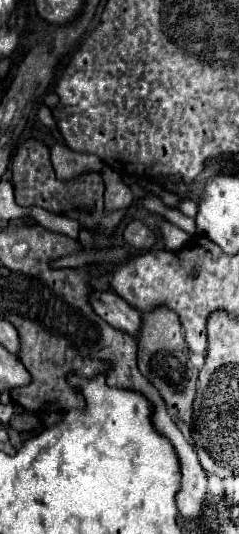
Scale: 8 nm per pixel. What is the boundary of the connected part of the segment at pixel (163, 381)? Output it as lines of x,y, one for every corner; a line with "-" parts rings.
159,307
155,311
143,313
143,327
141,327
137,343
139,343
139,353
137,353
139,371
149,379
153,387
157,387
169,413
177,417
179,421
191,425
193,423
193,399
197,395
199,371
189,361
189,349
185,345
179,317
167,307

